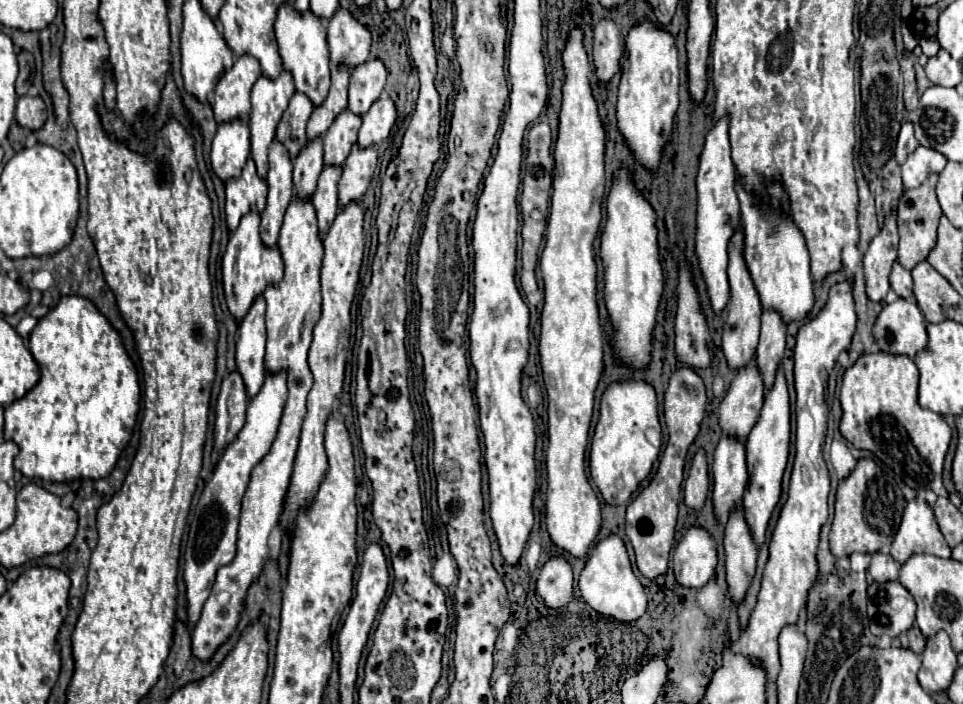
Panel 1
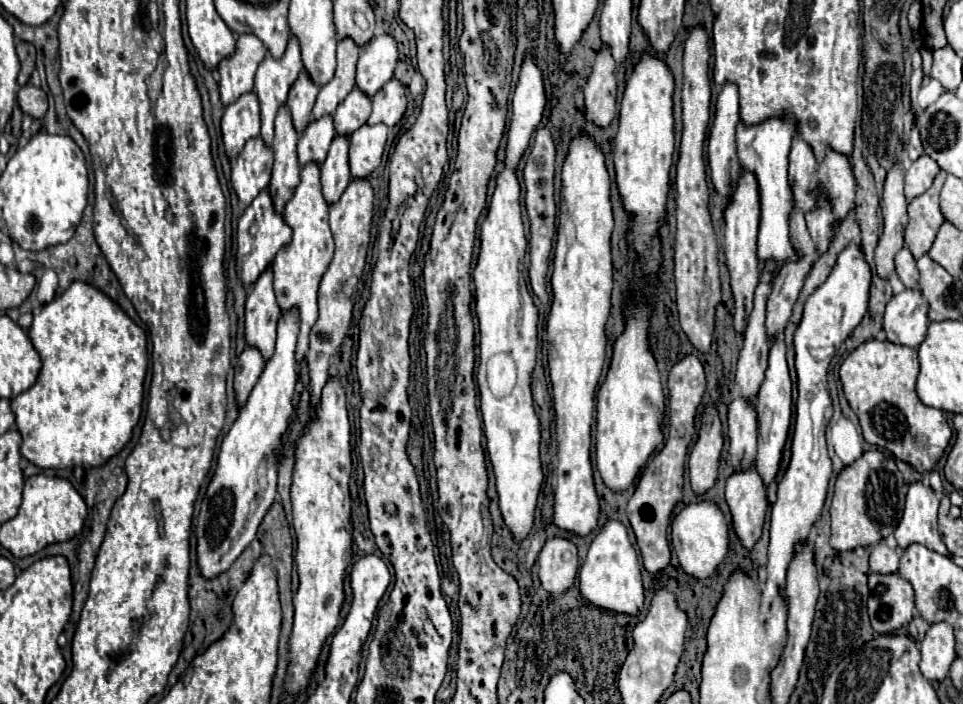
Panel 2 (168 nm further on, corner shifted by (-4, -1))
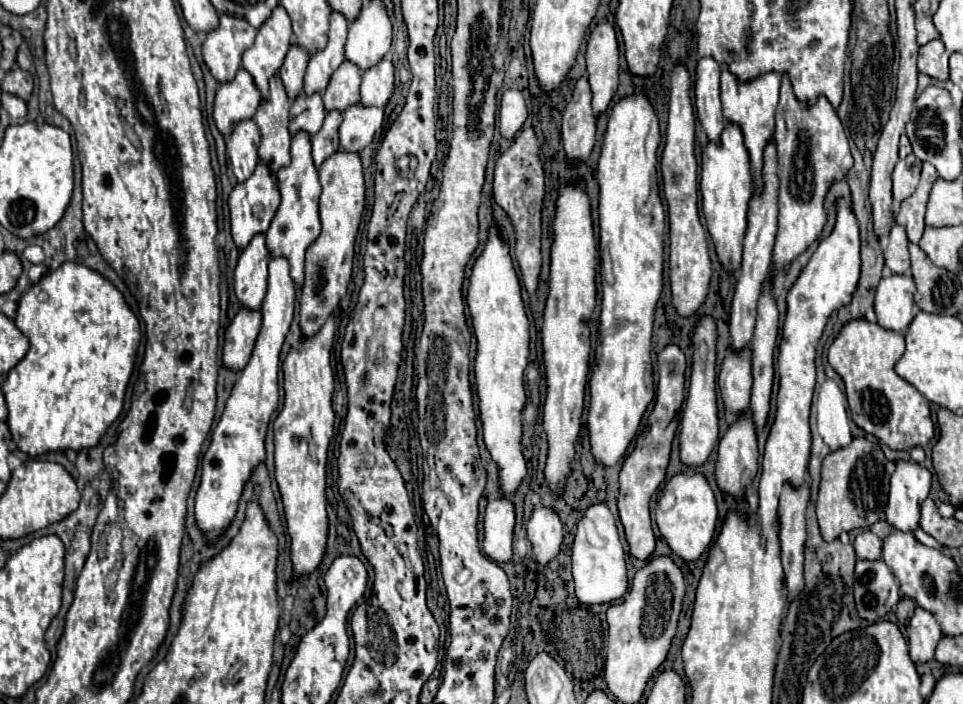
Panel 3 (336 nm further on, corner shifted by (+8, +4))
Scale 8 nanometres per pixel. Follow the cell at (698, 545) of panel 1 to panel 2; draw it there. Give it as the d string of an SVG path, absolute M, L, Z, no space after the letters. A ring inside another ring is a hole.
M699 500L683 506L683 510L671 522L671 542L677 552L681 568L699 580L709 578L723 562L729 544L729 528L719 506L711 500Z

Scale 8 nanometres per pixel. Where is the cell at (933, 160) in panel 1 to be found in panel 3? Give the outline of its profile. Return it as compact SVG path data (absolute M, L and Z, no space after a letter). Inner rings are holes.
M911 153L905 159L899 159L893 171L893 199L903 201L913 195L921 173L921 161Z

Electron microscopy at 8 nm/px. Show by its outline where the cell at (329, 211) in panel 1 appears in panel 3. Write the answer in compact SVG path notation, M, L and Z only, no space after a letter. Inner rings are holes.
M329 111L325 115L325 123L321 127L321 131L317 135L311 137L311 145L313 145L313 161L317 167L321 167L321 163L325 159L329 159L329 155L333 155L333 151L339 149L339 125L341 125L343 115L339 111Z

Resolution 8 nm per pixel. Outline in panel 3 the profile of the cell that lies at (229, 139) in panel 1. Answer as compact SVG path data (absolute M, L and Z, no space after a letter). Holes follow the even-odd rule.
M239 69L237 77L229 83L223 83L217 89L215 105L213 105L213 121L221 135L231 135L233 127L243 121L251 119L261 105L261 93L257 91L253 77Z

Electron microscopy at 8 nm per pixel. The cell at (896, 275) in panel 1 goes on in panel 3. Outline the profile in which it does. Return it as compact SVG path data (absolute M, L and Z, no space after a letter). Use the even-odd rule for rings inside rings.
M893 225L885 243L885 265L895 275L905 275L909 271L909 251L907 235L901 225Z

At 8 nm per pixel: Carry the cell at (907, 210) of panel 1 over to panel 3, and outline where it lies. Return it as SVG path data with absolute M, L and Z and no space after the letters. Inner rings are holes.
M923 163L919 187L911 197L901 203L901 209L895 217L895 223L907 229L907 237L911 243L919 243L925 229L925 205L931 193L931 185L937 179L937 169L931 163Z

